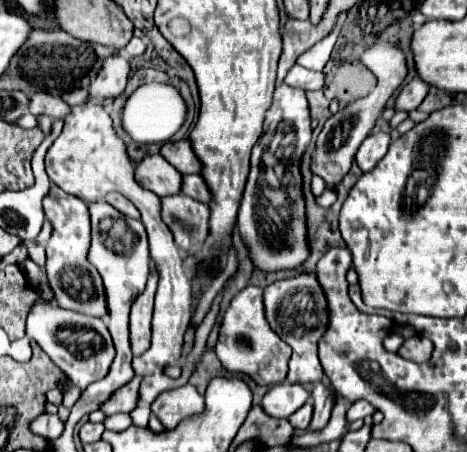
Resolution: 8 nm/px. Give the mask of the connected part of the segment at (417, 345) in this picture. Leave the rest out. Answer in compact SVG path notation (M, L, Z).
M413 335L401 345L401 349L397 353L403 359L415 361L415 363L425 363L425 361L429 361L429 357L433 353L433 341L427 337L421 337L421 335Z

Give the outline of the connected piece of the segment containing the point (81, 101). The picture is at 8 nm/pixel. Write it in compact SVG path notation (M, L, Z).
M77 89L77 91L63 93L63 97L65 97L65 101L69 101L69 105L85 105L89 99L89 93L85 89Z

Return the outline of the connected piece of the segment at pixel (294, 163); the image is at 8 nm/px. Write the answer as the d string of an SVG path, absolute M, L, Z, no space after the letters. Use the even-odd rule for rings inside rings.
M281 85L265 113L265 129L251 151L251 171L239 207L239 229L249 247L251 259L263 271L299 267L307 255L305 199L301 193L299 161L311 141L311 121L305 91Z

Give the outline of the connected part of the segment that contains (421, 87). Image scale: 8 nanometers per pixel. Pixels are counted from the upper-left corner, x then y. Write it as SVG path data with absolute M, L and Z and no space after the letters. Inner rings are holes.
M419 77L411 79L411 83L407 83L403 87L403 91L399 93L399 97L395 101L397 111L413 111L413 109L417 109L427 93L429 93L429 83L425 83L423 79L419 81Z

